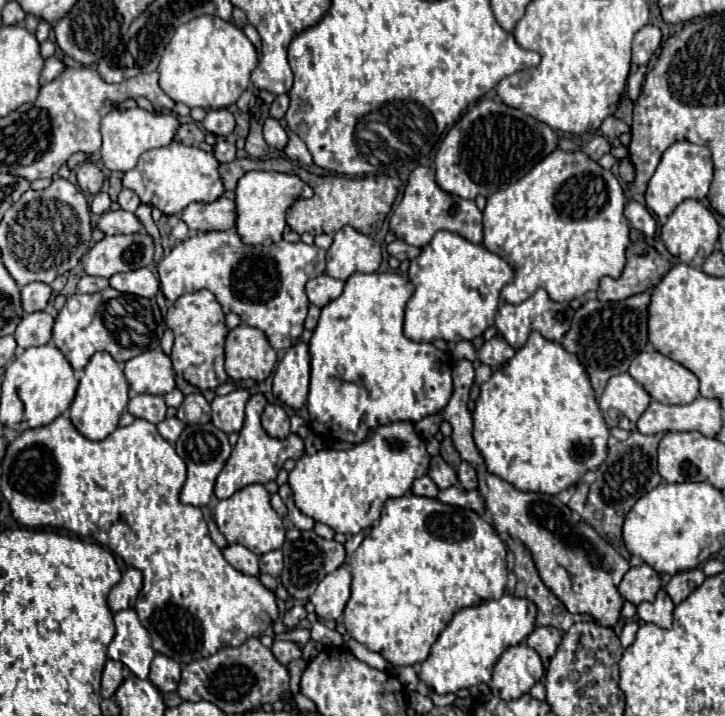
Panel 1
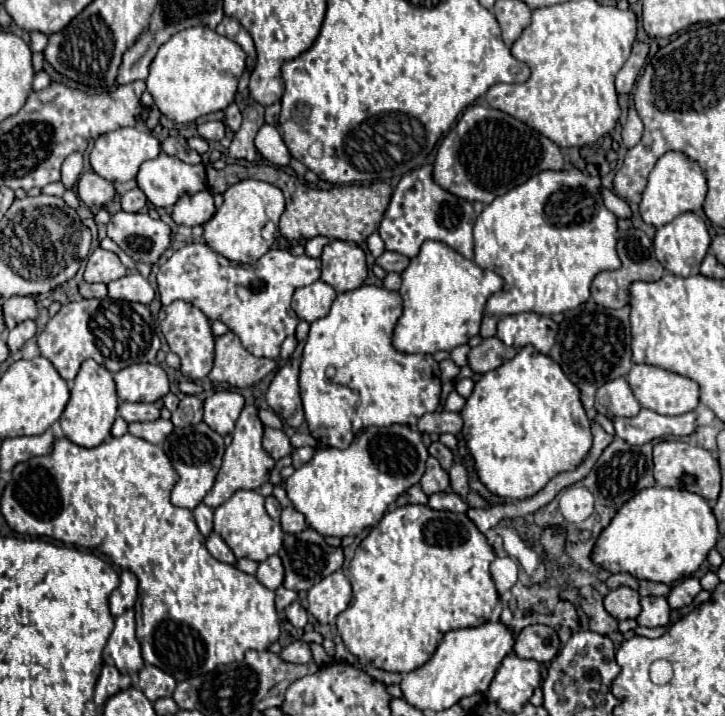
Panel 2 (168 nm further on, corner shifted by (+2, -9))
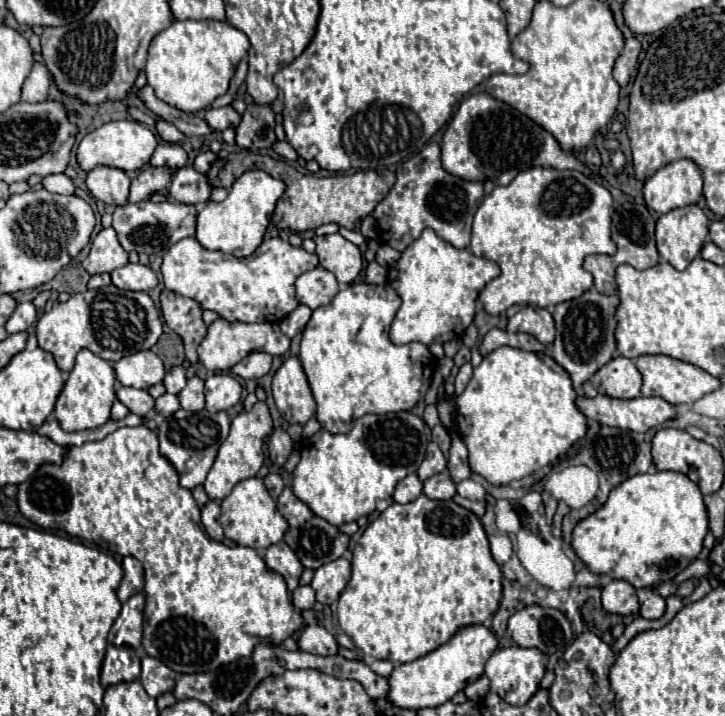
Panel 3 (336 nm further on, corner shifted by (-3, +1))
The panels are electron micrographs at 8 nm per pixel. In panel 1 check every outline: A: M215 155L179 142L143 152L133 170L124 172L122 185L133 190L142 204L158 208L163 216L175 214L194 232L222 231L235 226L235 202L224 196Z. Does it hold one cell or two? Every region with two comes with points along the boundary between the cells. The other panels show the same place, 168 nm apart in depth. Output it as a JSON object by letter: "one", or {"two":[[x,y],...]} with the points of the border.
{"A":{"two":[[223,195],[212,201],[192,201],[178,216]]}}

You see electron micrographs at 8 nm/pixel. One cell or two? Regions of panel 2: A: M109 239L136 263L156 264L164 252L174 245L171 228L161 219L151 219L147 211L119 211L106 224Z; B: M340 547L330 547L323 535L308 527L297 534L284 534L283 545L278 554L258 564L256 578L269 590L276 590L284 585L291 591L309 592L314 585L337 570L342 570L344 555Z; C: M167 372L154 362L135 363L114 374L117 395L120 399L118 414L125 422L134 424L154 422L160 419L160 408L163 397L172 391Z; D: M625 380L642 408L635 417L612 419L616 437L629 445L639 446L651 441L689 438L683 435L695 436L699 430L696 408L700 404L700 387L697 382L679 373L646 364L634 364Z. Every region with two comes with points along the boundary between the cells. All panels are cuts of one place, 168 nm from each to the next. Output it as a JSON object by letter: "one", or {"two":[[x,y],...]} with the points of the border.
{"A":"one","B":{"two":[[278,554],[283,568],[282,584]]},"C":{"two":[[120,402],[144,401],[158,403]]},"D":{"two":[[642,408],[650,408],[661,414],[668,415],[695,410]]}}

